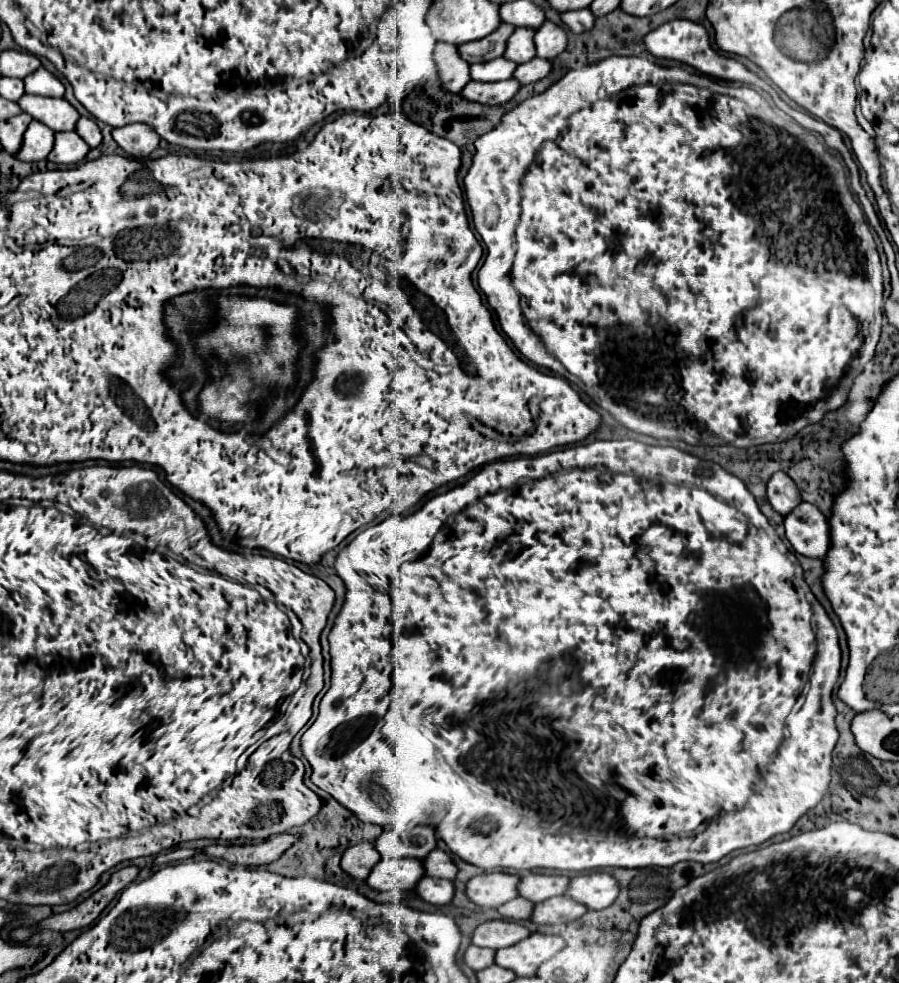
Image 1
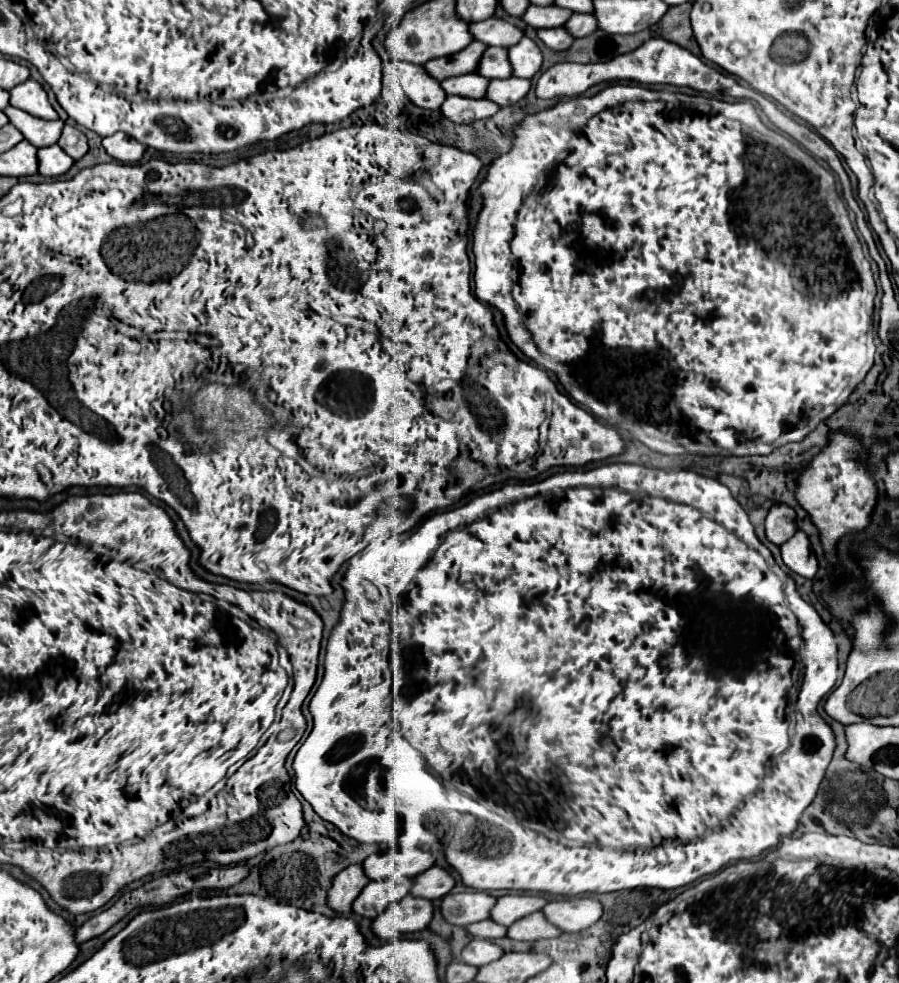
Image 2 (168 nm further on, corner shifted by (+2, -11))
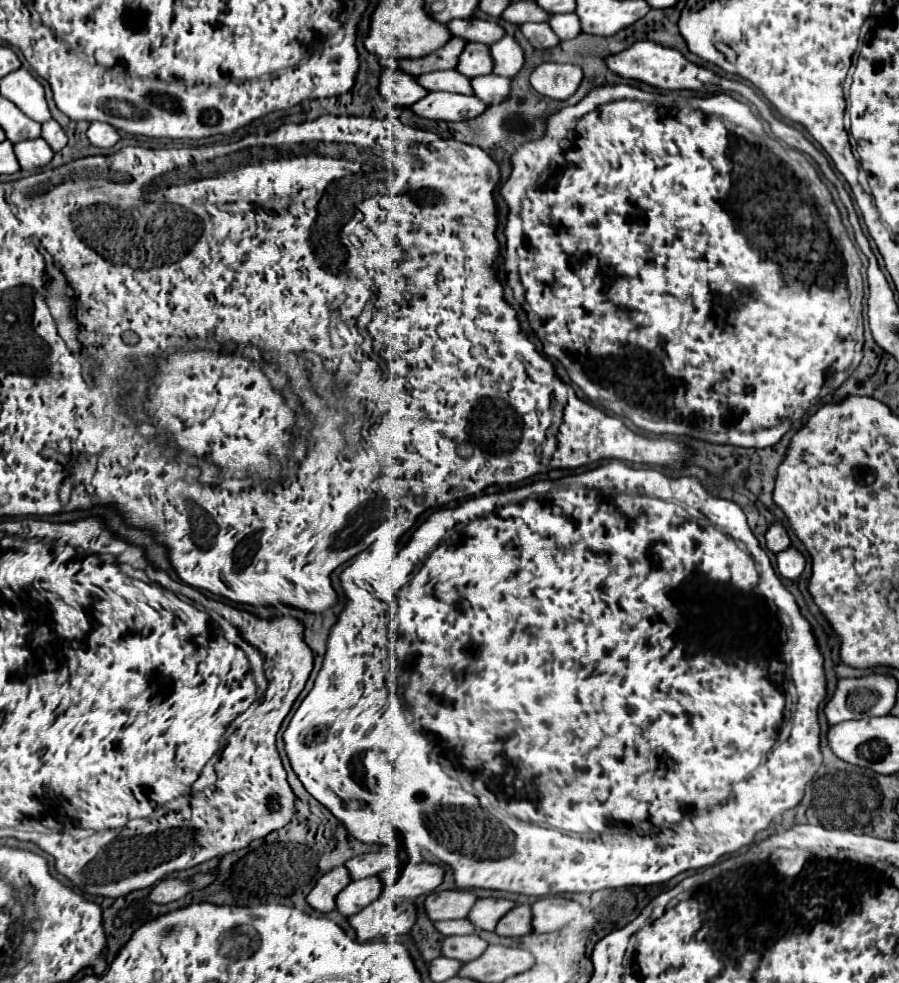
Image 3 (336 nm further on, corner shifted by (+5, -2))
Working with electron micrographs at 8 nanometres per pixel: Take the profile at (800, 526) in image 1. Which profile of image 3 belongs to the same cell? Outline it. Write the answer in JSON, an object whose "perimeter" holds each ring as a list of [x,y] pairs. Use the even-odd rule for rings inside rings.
{"perimeter":[[[788,547],[786,551],[778,553],[778,571],[786,579],[798,579],[804,571],[804,565],[806,557],[796,547]]]}

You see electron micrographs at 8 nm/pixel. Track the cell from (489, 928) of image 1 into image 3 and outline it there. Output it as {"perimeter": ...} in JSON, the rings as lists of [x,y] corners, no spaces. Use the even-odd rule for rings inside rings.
{"perimeter":[[[476,933],[446,937],[442,943],[442,955],[466,963],[472,959],[478,959],[478,955],[482,955],[482,951],[486,951],[486,947],[488,947],[488,943]]]}

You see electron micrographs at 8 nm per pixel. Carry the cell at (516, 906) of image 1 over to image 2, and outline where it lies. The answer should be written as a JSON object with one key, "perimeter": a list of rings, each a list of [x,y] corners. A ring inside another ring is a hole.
{"perimeter":[[[481,920],[481,922],[475,922],[471,926],[467,926],[467,932],[473,936],[473,938],[503,938],[507,928],[501,928],[499,924],[493,924],[491,920]]]}

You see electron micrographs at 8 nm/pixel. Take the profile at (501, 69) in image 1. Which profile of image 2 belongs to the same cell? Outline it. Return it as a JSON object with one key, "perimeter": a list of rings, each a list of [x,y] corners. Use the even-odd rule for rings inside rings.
{"perimeter":[[[477,72],[465,74],[465,76],[455,76],[449,80],[441,82],[441,88],[445,90],[447,96],[463,96],[463,98],[483,98],[485,88],[489,80],[479,76]]]}

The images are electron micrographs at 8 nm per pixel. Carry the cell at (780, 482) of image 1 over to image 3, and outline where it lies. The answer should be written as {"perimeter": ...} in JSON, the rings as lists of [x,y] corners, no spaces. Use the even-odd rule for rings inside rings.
{"perimeter":[[[774,521],[768,531],[766,531],[766,545],[770,551],[778,553],[782,549],[786,549],[790,545],[790,537],[788,537],[788,529],[784,523],[780,521]]]}

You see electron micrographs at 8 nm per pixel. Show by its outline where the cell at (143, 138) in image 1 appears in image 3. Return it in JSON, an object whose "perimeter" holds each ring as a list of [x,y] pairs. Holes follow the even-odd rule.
{"perimeter":[[[90,123],[90,129],[88,129],[86,135],[88,135],[92,145],[104,147],[104,149],[110,149],[120,141],[118,131],[114,127],[106,125],[106,123]]]}

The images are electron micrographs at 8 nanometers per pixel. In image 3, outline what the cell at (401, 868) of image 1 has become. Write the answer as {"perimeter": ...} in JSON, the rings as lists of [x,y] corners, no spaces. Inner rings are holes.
{"perimeter":[[[376,875],[352,881],[348,887],[344,887],[344,891],[338,893],[336,909],[346,917],[356,915],[366,905],[376,901],[380,897],[380,893],[382,893],[382,883]]]}

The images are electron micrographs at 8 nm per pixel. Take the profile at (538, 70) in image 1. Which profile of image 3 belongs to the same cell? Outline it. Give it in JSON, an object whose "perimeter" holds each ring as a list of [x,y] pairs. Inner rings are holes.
{"perimeter":[[[494,73],[474,77],[472,79],[472,89],[478,99],[482,99],[486,105],[492,103],[502,103],[510,95],[510,79],[502,79]]]}

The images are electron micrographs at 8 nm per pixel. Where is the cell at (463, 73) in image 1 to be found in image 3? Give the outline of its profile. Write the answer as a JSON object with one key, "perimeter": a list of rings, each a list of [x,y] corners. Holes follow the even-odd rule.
{"perimeter":[[[382,67],[380,93],[392,105],[410,107],[418,99],[426,97],[428,91],[418,83],[418,79],[414,79],[414,75],[406,75],[404,71],[398,71],[398,67]]]}

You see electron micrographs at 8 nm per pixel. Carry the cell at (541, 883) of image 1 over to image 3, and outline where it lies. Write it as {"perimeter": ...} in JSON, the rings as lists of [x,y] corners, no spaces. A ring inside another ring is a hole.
{"perimeter":[[[486,897],[486,899],[478,899],[476,905],[472,907],[468,919],[478,927],[478,929],[486,929],[486,931],[494,931],[496,923],[500,921],[500,917],[504,917],[510,909],[514,909],[516,903],[510,899],[498,899],[498,897]]]}

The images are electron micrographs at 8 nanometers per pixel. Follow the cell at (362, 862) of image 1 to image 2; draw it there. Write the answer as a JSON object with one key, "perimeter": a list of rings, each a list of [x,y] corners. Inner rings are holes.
{"perimeter":[[[353,864],[353,868],[345,868],[345,872],[339,872],[329,888],[329,908],[341,914],[351,914],[351,904],[367,882],[369,878],[365,878],[359,864]]]}

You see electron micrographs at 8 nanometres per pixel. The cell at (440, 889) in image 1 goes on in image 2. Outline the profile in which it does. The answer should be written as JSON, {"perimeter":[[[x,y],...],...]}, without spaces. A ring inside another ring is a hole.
{"perimeter":[[[405,896],[403,900],[387,906],[387,910],[373,920],[371,930],[379,940],[389,942],[401,934],[413,934],[425,930],[431,918],[433,918],[433,904],[429,900]]]}

